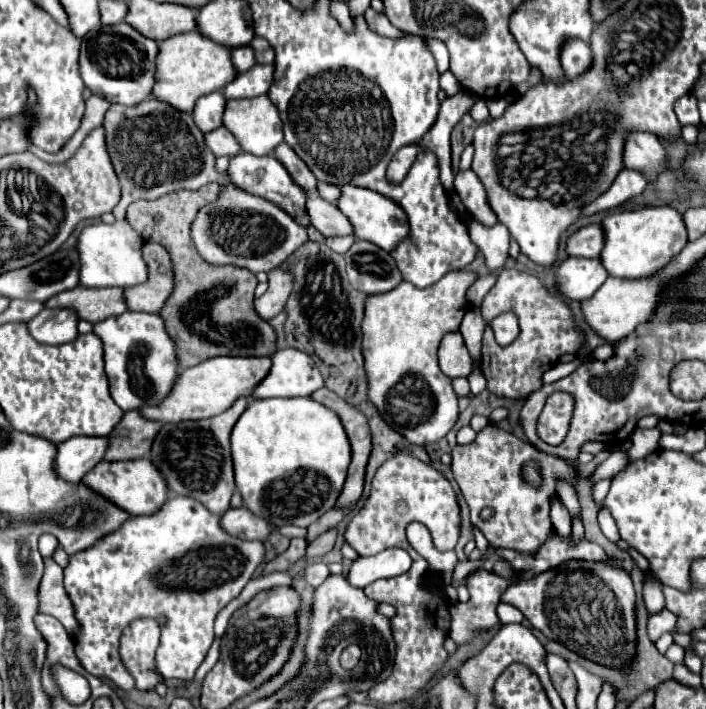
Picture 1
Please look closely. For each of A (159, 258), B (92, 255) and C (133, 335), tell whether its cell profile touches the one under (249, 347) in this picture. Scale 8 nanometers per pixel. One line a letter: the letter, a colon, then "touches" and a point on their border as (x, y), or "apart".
A: touches (171, 269)
B: touches (134, 230)
C: touches (170, 340)

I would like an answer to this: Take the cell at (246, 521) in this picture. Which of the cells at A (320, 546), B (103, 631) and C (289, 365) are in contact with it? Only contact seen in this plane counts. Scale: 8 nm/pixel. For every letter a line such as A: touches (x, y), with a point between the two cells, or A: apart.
A: apart
B: touches (235, 536)
C: apart

